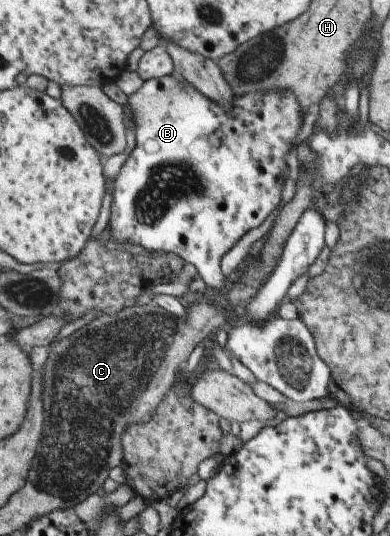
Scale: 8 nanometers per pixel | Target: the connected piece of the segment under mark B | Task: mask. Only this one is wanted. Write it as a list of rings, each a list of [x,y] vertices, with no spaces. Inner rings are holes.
[[[175,73],[162,78],[144,81],[142,87],[129,97],[125,105],[125,112],[128,116],[132,116],[136,145],[113,182],[113,198],[108,222],[108,226],[110,226],[110,242],[113,244],[131,243],[140,245],[154,253],[175,254],[181,257],[185,263],[194,264],[198,269],[198,276],[202,278],[208,290],[221,290],[222,292],[226,291],[222,286],[224,286],[227,276],[222,274],[220,262],[224,254],[237,244],[244,234],[260,226],[272,214],[273,210],[280,205],[284,184],[290,174],[285,155],[296,146],[295,140],[306,118],[302,108],[300,108],[300,104],[298,104],[298,100],[296,100],[296,96],[294,96],[294,92],[290,92],[290,90],[268,92],[260,92],[258,90],[258,92],[248,92],[248,94],[238,94],[238,96],[234,95],[233,97],[232,106],[224,108],[223,105],[210,100],[198,88],[190,84],[188,80],[179,77]]]

